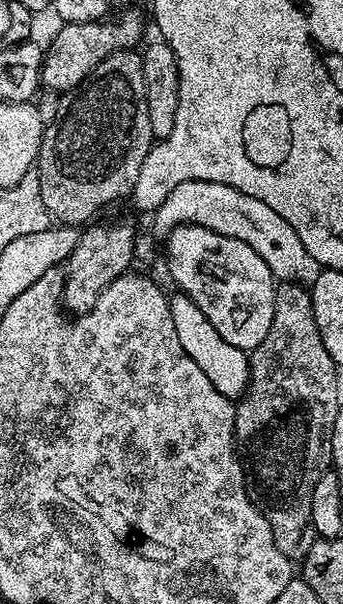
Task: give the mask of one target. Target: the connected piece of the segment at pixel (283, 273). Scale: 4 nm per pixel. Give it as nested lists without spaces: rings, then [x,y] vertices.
[[[198,179],[183,181],[175,185],[171,193],[167,193],[167,201],[163,201],[163,205],[157,208],[155,218],[162,233],[190,223],[193,227],[211,229],[215,233],[235,237],[251,245],[251,249],[255,249],[255,253],[259,253],[259,257],[267,261],[267,269],[271,269],[273,278],[277,281],[312,285],[323,270],[319,261],[315,261],[315,257],[307,253],[303,241],[299,241],[299,233],[295,233],[295,229],[291,229],[291,225],[287,225],[287,221],[279,217],[279,213],[275,213],[275,209],[263,205],[263,201],[256,197],[239,193],[239,189],[231,185]]]

